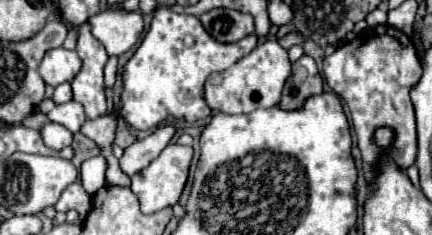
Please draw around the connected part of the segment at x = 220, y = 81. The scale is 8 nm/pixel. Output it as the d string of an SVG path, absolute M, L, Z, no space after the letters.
M266 40L228 70L212 72L208 76L204 84L206 104L212 108L212 112L224 114L248 114L258 108L276 106L280 102L280 92L290 76L290 66L288 52L276 40Z

